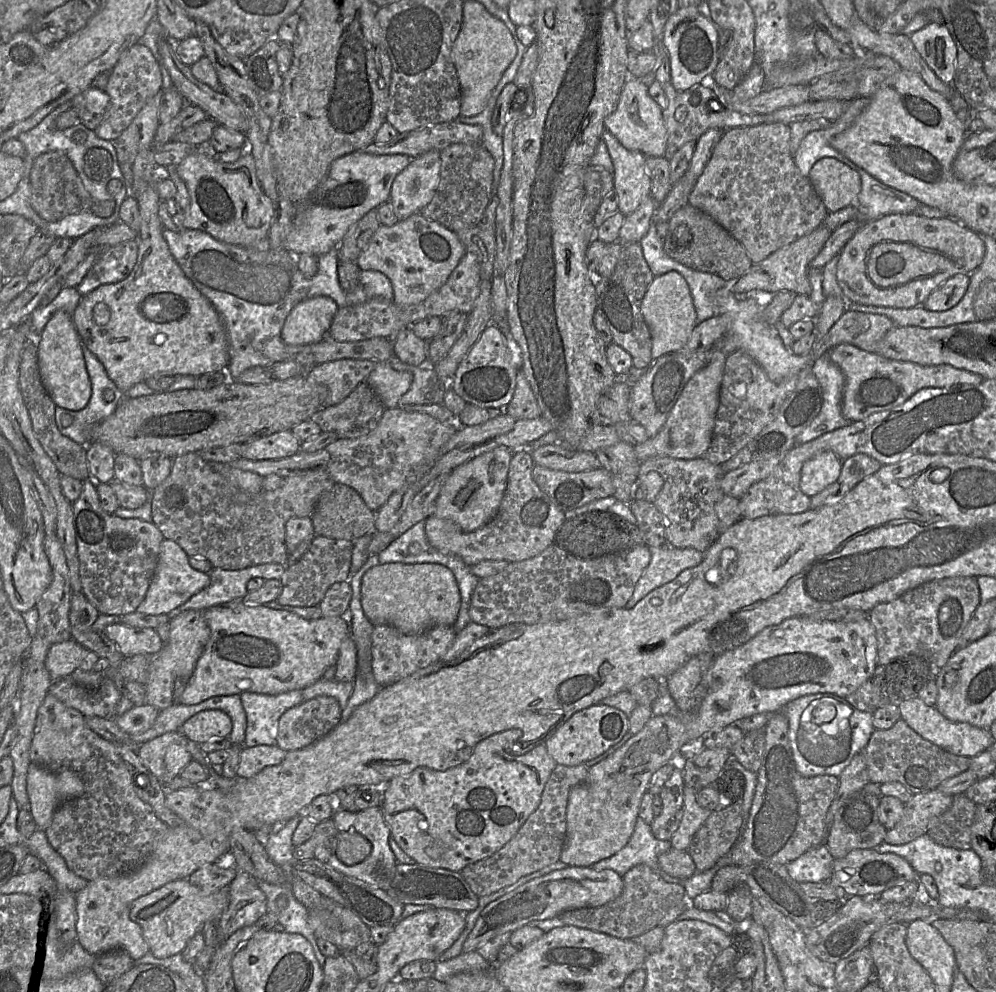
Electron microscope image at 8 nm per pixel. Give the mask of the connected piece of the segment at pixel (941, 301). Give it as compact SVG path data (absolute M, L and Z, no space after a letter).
M956 274L934 290L921 305L931 311L945 311L951 309L962 299L969 283L969 274Z

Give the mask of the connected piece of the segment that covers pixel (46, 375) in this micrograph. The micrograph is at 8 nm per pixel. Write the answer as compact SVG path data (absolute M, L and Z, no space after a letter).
M63 311L54 313L39 335L38 369L44 388L58 407L79 411L87 406L92 386L85 365L82 342L71 316Z

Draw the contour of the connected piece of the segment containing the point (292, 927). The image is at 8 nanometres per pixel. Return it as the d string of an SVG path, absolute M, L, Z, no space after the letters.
M258 880L258 886L266 896L267 912L277 917L286 933L300 934L311 944L316 959L323 969L326 957L321 953L316 937L307 921L307 909L293 896L289 881L280 885Z

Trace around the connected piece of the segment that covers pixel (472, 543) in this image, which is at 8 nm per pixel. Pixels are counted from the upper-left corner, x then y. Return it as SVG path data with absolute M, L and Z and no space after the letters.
M513 450L502 501L488 523L474 531L465 532L454 521L431 515L425 520L429 544L444 554L460 557L468 566L472 566L484 560L520 562L539 555L554 543L556 532L566 520L565 513L533 480L535 463L531 451Z

